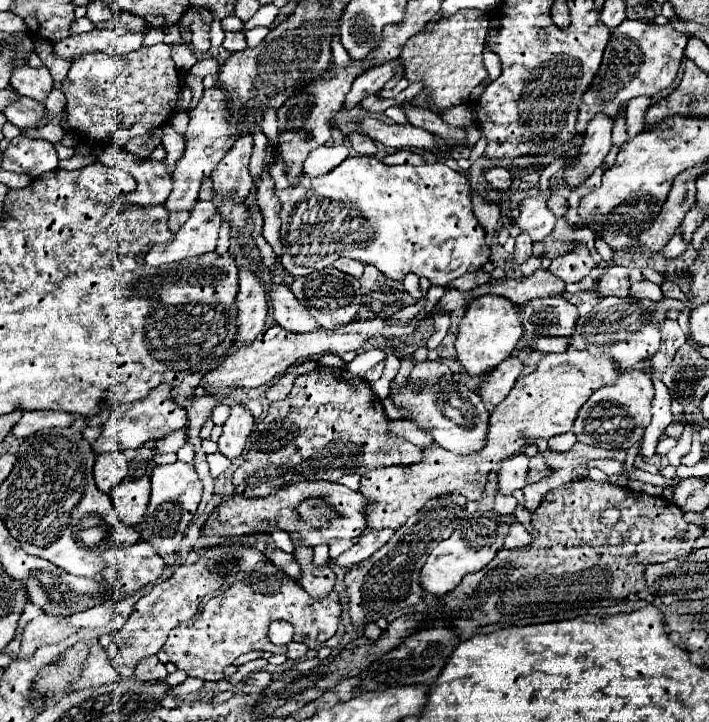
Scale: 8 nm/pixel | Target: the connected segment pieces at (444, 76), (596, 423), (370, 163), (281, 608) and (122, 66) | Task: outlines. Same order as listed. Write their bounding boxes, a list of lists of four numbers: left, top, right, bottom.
[[400,10,488,114],[574,370,654,450],[270,158,490,286],[162,548,342,682],[62,44,182,142]]

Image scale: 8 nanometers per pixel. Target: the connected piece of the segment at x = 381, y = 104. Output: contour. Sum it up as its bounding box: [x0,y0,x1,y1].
[360,96,394,112]

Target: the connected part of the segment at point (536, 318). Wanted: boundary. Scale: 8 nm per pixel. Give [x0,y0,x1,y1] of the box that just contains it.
[520,296,578,348]

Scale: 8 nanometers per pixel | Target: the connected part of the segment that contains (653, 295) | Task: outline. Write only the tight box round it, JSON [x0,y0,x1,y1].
[630,280,662,300]

